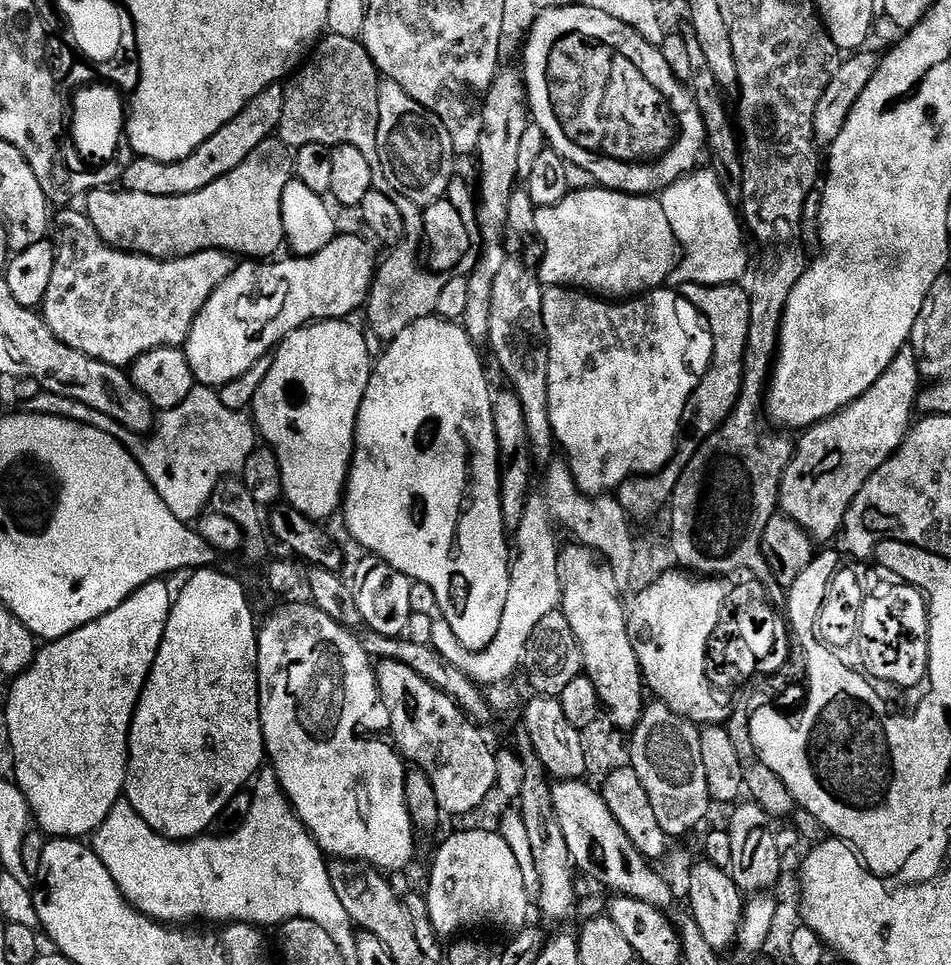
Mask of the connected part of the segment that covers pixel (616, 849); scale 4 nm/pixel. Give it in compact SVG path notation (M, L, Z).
M581 780L555 781L552 784L554 812L566 837L566 844L570 847L573 865L588 877L614 890L613 893L634 897L636 900L649 902L655 908L669 911L674 904L671 886L630 842L630 838L606 806L601 793L587 784Z

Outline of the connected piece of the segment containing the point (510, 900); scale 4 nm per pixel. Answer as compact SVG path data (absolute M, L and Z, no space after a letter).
M472 828L469 832L456 832L436 852L432 860L432 873L428 876L426 891L430 922L437 936L456 938L467 928L512 928L519 930L529 923L526 882L522 882L522 866L514 858L514 850L506 846L506 838L499 832L487 832L484 828Z

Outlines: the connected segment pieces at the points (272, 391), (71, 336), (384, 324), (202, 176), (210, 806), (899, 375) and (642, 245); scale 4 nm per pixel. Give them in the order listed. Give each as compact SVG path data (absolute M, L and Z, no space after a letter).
M321 320L311 324L305 324L304 327L294 330L291 334L281 340L272 356L272 365L270 374L262 378L262 386L258 386L258 394L252 400L250 409L254 417L254 427L262 437L263 443L271 448L274 455L278 458L278 466L282 470L282 490L283 499L296 511L300 511L306 518L317 521L327 522L332 515L341 511L344 494L348 486L348 472L352 468L352 450L356 446L356 419L362 406L362 398L366 394L366 386L372 377L374 367L374 357L366 346L366 338L361 329L356 329L352 322L341 322L338 320Z
M60 210L54 216L56 261L50 286L46 286L42 315L46 326L62 344L78 350L95 360L127 369L139 356L159 348L180 348L188 341L194 318L206 306L210 294L230 278L234 260L229 253L214 250L177 260L153 260L151 256L137 256L135 252L121 252L111 248L94 230L83 211Z
M379 174L373 175L372 186L375 191L386 194L394 206L398 206L398 214L402 214L404 237L391 249L385 260L379 261L376 277L372 279L372 289L368 291L366 313L367 327L381 342L390 342L406 330L414 322L433 315L438 306L438 298L442 295L442 286L446 286L447 275L429 270L422 263L422 241L424 239L424 213L421 205L410 202L410 198L402 198L402 194L392 191L390 182Z
M271 84L266 90L262 90L262 94L258 94L258 98L248 103L233 120L226 122L226 126L222 126L218 134L202 142L202 146L198 146L198 150L186 158L173 164L143 158L134 159L129 168L124 171L123 191L151 196L185 196L210 186L210 182L218 182L218 178L242 166L242 162L246 162L246 158L254 154L256 147L279 129L283 101L284 84Z
M196 570L184 584L184 589L172 601L170 618L166 622L166 630L162 638L162 646L158 646L158 654L154 658L154 666L148 675L148 681L140 695L136 712L132 715L132 729L128 735L128 777L124 783L127 800L134 810L157 832L167 840L194 840L203 836L217 823L220 812L239 792L245 791L253 783L266 760L264 735L260 725L260 683L258 682L258 619L248 605L248 596L244 588L232 576L217 570Z
M911 346L902 347L898 350L898 354L894 354L894 362L890 362L890 366L886 366L882 378L878 378L878 382L874 382L874 386L870 386L870 390L866 390L866 394L862 394L862 398L858 398L853 404L842 409L841 412L836 412L830 418L826 418L820 421L820 423L815 424L812 428L807 429L807 431L801 435L804 437L802 437L800 441L798 439L795 441L792 461L788 463L786 470L782 474L782 482L780 483L780 502L778 505L779 511L783 513L783 515L788 516L789 519L794 521L798 526L805 528L813 541L835 541L838 533L844 527L846 514L850 510L854 498L858 498L862 486L866 486L866 482L870 477L872 477L872 475L875 474L898 449L900 449L902 442L908 437L908 429L911 428L914 423L914 415L912 416L912 412L915 413L917 411L916 398L920 395L921 391L922 377L918 370L918 358L914 354L914 350Z
M593 186L569 191L562 202L536 209L536 234L540 237L540 245L544 247L544 259L538 265L538 279L544 286L567 286L595 294L600 298L635 298L645 292L651 292L669 283L673 268L678 263L678 245L672 233L670 222L666 222L666 210L662 210L659 199L652 196L627 196L624 192L611 192L609 188Z

